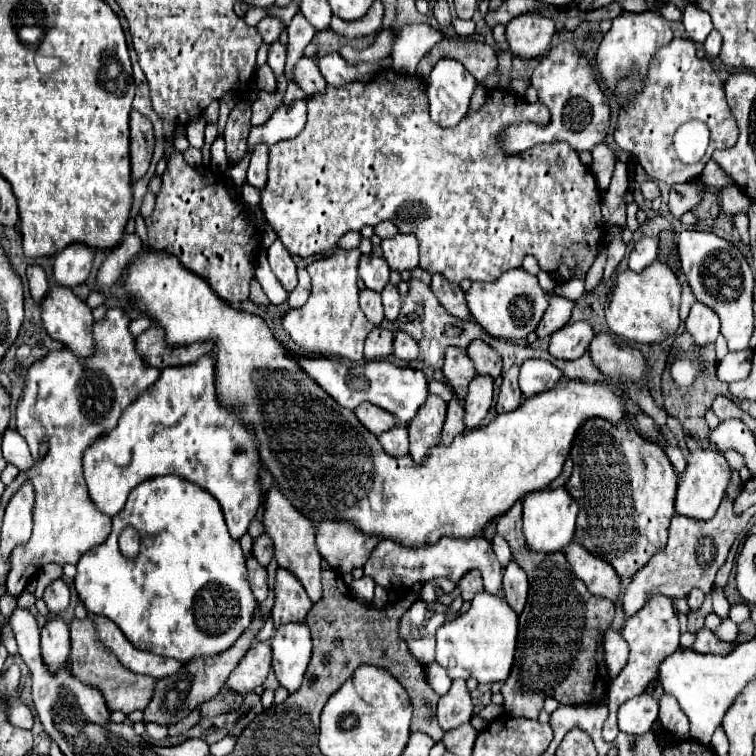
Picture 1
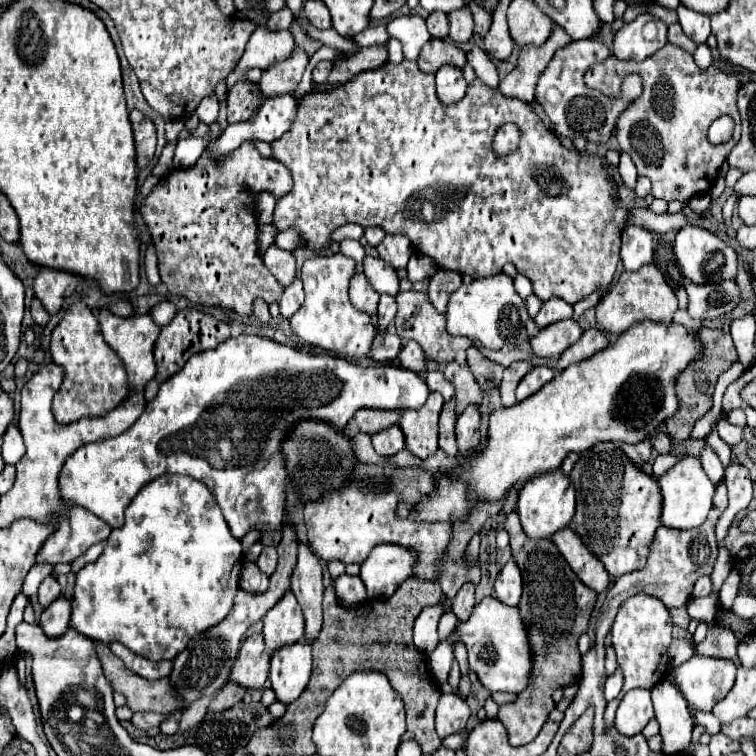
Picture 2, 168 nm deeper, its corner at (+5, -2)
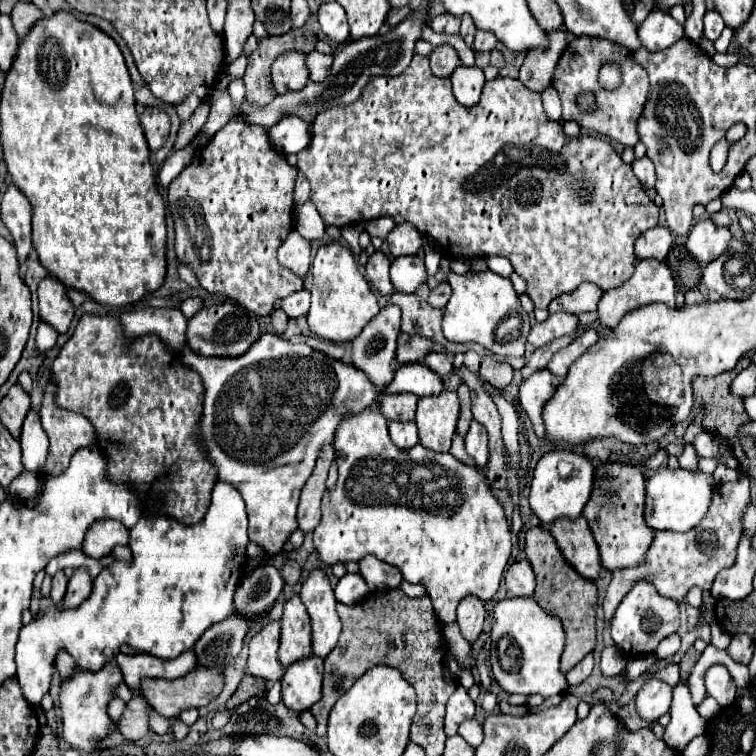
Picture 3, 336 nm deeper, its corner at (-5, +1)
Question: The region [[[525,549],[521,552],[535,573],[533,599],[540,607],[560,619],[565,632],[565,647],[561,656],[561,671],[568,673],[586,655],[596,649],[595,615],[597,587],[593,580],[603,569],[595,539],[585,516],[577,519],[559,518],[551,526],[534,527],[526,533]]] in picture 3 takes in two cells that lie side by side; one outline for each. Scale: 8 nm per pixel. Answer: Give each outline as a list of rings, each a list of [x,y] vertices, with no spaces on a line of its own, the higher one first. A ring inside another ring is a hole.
[[[585,516],[577,519],[559,518],[548,527],[560,553],[585,579],[595,580],[603,569],[595,539]]]
[[[534,527],[526,533],[525,549],[521,552],[532,565],[535,573],[535,590],[533,599],[540,607],[560,619],[565,632],[565,647],[561,656],[561,671],[568,673],[580,663],[586,655],[596,649],[595,615],[597,612],[597,587],[593,580],[578,574],[572,564],[560,553],[556,540],[546,527]]]

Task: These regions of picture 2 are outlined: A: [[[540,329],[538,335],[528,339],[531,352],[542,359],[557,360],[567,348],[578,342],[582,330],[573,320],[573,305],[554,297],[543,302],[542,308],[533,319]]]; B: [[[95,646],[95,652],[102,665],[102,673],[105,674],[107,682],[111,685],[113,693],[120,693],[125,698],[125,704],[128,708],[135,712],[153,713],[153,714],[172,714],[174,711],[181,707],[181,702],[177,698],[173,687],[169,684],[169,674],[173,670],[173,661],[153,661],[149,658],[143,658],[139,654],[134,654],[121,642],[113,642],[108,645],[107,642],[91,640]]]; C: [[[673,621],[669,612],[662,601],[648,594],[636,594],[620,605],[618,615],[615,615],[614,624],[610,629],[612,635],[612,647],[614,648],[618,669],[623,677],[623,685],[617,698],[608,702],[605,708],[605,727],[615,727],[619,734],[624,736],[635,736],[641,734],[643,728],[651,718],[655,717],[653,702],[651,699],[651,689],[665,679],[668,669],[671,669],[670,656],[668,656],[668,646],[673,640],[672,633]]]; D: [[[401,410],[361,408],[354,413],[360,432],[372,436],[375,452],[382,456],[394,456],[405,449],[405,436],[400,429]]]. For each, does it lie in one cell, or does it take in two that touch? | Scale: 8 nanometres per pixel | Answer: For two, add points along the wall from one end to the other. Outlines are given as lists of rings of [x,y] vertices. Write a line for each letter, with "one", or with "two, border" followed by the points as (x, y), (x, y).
A: two, border (572, 319), (559, 319), (540, 329)
B: two, border (110, 645), (110, 650), (135, 673), (147, 679), (167, 678)
C: two, border (650, 690), (636, 687), (631, 689), (619, 701), (612, 722), (615, 726)
D: two, border (398, 425), (390, 425), (371, 435)

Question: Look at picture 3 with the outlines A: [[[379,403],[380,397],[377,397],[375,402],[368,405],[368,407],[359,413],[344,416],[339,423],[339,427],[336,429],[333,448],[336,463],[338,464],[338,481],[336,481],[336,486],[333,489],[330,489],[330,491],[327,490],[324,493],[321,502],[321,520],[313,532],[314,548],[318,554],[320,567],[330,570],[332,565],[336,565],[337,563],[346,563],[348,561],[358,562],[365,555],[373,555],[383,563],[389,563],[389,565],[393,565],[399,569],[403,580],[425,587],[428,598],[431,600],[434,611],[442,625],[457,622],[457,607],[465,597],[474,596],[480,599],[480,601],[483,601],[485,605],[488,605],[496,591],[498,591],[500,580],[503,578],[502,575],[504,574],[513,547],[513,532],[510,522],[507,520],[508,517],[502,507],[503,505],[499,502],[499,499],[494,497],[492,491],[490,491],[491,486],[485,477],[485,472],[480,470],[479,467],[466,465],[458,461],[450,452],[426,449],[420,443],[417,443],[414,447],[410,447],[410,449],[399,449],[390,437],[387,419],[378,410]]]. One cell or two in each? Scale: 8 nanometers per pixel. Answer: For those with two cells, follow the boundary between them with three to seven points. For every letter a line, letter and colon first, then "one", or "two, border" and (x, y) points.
A: one

